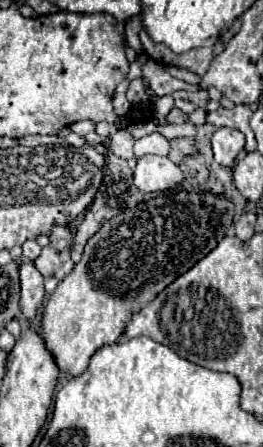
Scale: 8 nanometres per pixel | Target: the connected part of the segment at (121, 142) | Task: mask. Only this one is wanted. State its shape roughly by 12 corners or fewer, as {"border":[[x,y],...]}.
{"border":[[126,129],[108,139],[108,149],[120,159],[134,159],[134,139]]}

